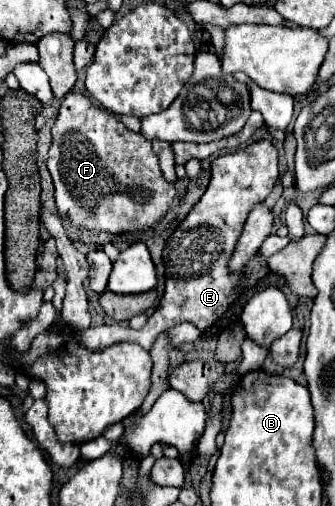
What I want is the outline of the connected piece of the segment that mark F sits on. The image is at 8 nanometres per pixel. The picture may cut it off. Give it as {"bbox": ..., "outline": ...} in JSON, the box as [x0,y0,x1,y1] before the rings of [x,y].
{"bbox":[47,97,177,233],"outline":[[[63,97],[53,123],[53,143],[47,167],[55,185],[59,215],[75,227],[109,233],[133,233],[157,223],[177,195],[159,169],[159,157],[141,133],[133,133],[109,111],[93,105],[89,97]]]}

